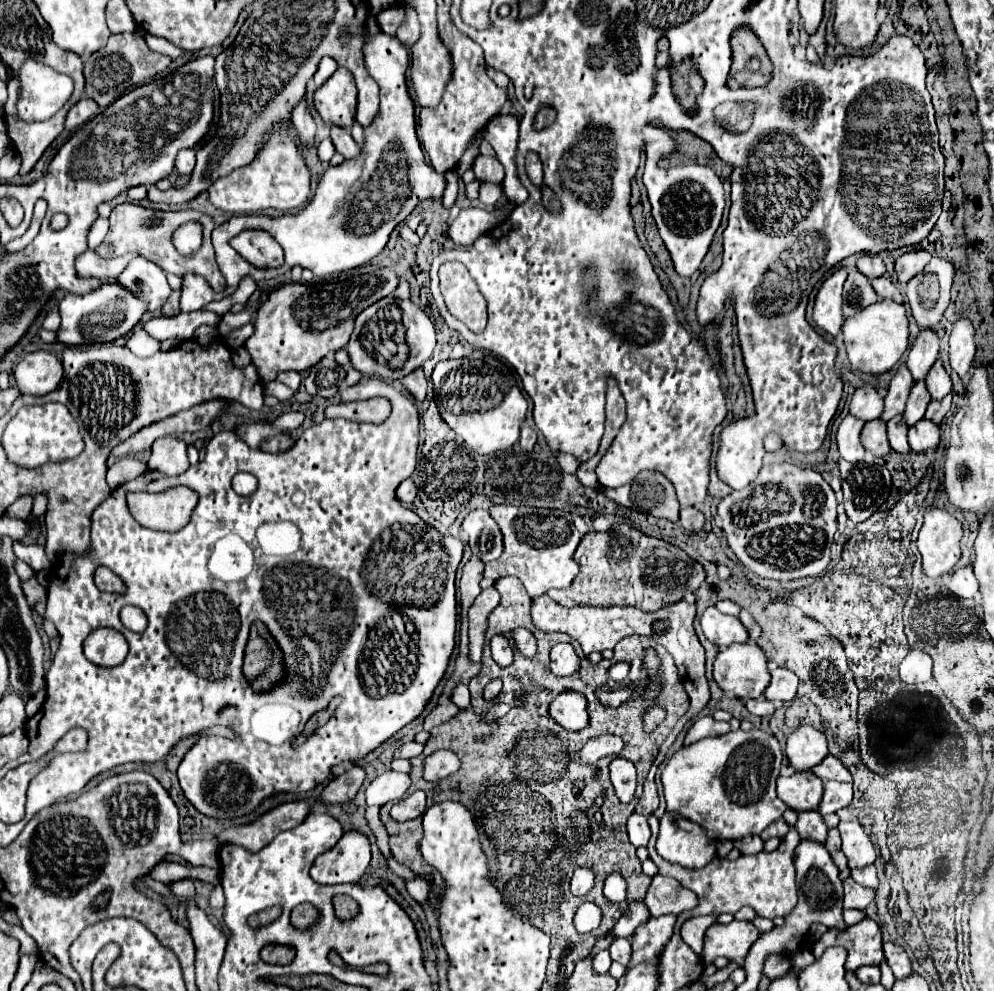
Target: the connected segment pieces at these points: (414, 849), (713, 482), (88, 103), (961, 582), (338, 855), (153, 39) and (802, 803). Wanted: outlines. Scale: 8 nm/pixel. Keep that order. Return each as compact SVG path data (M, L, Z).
M388 803L380 809L380 819L390 835L390 851L394 855L394 859L398 863L406 865L408 869L412 869L412 873L416 873L418 877L430 881L432 895L438 897L444 891L440 873L434 867L428 867L424 863L424 859L420 859L420 847L416 845L422 839L422 823L416 819L398 823L390 817L390 807L392 807L392 803Z
M712 469L712 473L710 473L710 495L712 497L718 497L718 499L722 499L722 497L726 497L726 495L730 495L732 493L732 487L728 487L720 477L718 477L718 473L716 473L716 469Z
M84 97L84 99L80 99L80 101L68 111L66 129L76 131L78 127L82 127L84 123L88 123L88 121L94 119L96 115L98 115L98 105L96 105L96 101Z
M964 567L964 569L956 569L950 579L948 579L948 585L946 585L956 597L962 597L962 599L968 599L968 597L974 597L974 593L978 591L978 581L972 573L972 567Z
M348 831L340 839L340 843L336 843L336 847L322 853L314 861L310 875L316 883L322 885L358 883L368 863L370 863L368 839L358 831Z
M146 35L146 43L148 43L148 47L150 47L152 51L162 53L162 55L168 55L168 57L172 57L172 59L176 59L176 57L182 53L180 47L172 45L172 43L168 43L166 39L156 37L156 35Z
M796 771L790 777L780 777L776 785L776 795L796 813L818 809L822 791L824 783L812 771Z

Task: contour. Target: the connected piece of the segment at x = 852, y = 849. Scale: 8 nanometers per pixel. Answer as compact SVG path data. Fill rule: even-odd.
M840 821L838 829L842 833L842 851L848 859L848 867L862 869L872 865L876 859L876 851L870 837L862 831L862 825L858 821Z

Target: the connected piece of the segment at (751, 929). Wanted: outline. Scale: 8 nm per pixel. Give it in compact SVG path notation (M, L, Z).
M732 921L728 925L714 923L706 929L702 959L712 963L716 957L744 959L752 943L760 937L760 931L750 921Z

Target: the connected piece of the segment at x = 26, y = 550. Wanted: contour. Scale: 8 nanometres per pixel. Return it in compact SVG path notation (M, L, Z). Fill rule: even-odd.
M14 541L14 553L16 553L18 559L26 561L34 571L40 571L40 569L48 569L50 567L50 561L46 557L46 551L40 545L24 545L24 543Z

